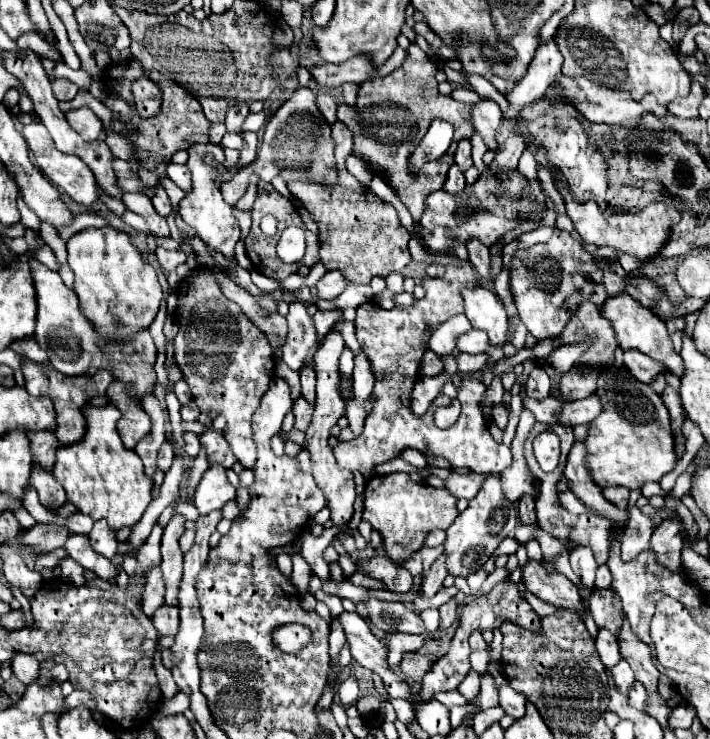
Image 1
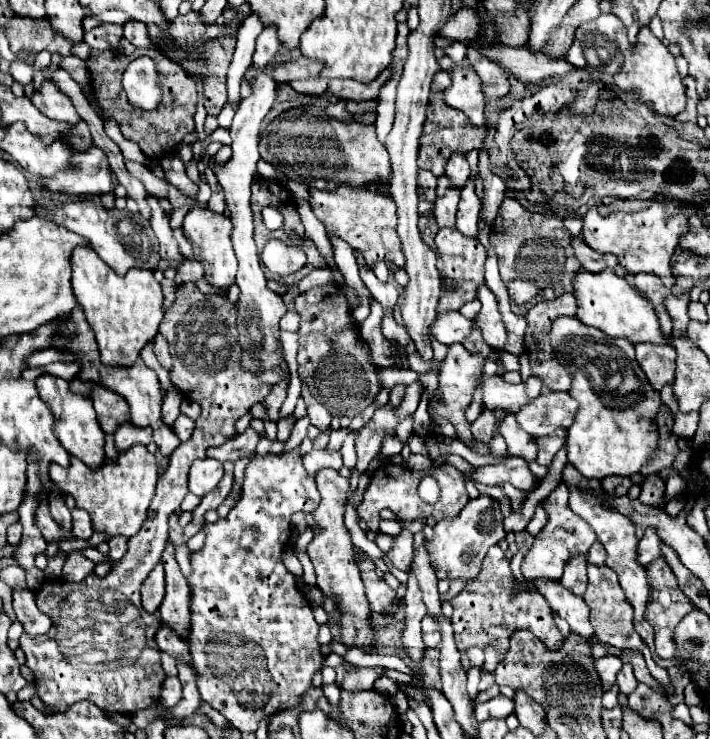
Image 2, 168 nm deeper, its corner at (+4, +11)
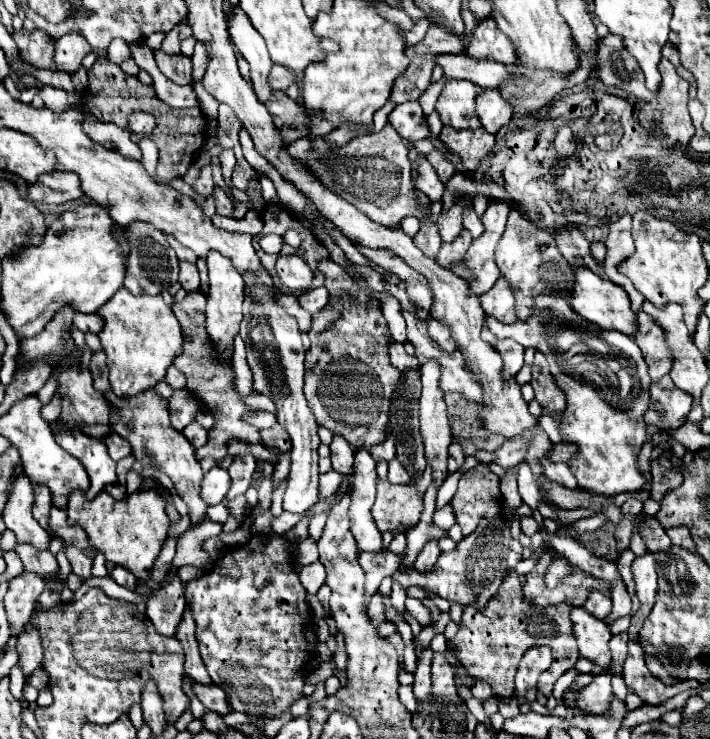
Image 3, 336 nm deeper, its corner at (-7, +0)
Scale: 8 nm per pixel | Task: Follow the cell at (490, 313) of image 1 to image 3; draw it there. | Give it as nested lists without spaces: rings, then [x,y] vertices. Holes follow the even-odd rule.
[[[484,327],[482,337],[484,337],[486,343],[496,347],[496,351],[502,355],[502,361],[504,361],[502,373],[504,373],[504,377],[514,377],[524,367],[524,347],[520,343],[514,343],[510,339],[498,341],[486,327]]]

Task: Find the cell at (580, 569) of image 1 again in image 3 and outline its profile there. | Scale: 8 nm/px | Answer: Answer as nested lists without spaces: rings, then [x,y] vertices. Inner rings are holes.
[[[590,591],[590,597],[588,597],[584,609],[590,615],[594,615],[596,619],[606,619],[612,611],[612,601],[606,595],[602,595],[600,591]]]

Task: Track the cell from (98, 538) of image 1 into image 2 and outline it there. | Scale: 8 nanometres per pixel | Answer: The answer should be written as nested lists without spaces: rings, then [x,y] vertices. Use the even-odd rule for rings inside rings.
[[[75,508],[71,514],[73,514],[73,534],[77,538],[89,538],[93,534],[93,520],[89,512]]]

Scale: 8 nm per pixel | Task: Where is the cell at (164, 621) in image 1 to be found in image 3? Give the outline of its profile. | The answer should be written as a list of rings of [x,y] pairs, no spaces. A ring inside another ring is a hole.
[[[194,683],[194,693],[196,693],[196,697],[202,701],[202,705],[208,711],[214,711],[218,715],[228,715],[228,713],[234,711],[228,705],[228,697],[224,695],[224,691],[220,687],[216,687],[216,685],[212,685],[212,687],[200,687],[198,683]]]

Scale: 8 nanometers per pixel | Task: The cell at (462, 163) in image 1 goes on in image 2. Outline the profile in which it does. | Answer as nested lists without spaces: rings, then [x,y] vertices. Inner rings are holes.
[[[453,152],[451,158],[449,158],[449,162],[447,162],[447,166],[445,166],[445,174],[451,178],[453,186],[463,188],[465,180],[471,174],[471,168],[469,168],[469,162],[467,162],[467,154]]]

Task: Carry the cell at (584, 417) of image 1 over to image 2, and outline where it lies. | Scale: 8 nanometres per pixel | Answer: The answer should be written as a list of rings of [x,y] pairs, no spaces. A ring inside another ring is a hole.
[[[547,392],[517,412],[519,426],[533,438],[551,434],[555,428],[569,428],[577,414],[577,400],[569,392]]]

